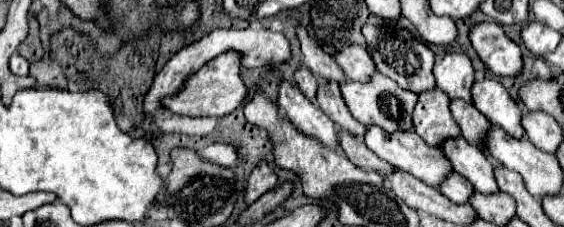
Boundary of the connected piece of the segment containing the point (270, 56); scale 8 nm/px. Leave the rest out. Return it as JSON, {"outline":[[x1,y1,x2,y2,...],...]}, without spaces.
{"outline":[[246,27,246,29,218,29,212,31,210,35,202,37,200,41,194,41,186,47,182,47,166,65,164,69,154,77,154,83,150,87,150,91,144,97,144,113,154,113,156,109,162,109,162,99,168,95,176,95,180,93,180,89,184,89,184,83,188,81,188,75,194,75,204,63,208,63,210,59,214,59,216,55,224,53,224,51,238,51,242,53,242,65,248,69,256,69,256,67,274,67,274,65,282,65,286,61,290,61,292,51,290,51,290,43,282,33,274,33,270,29,264,27]]}

